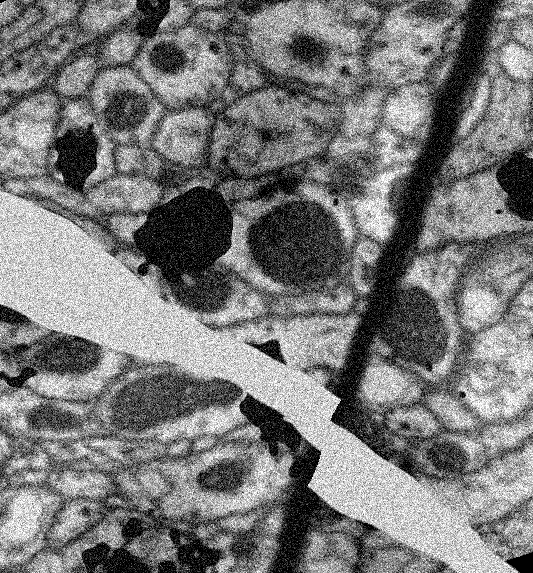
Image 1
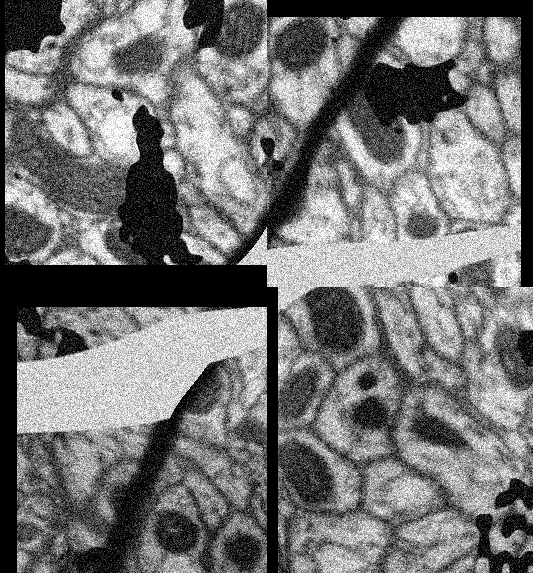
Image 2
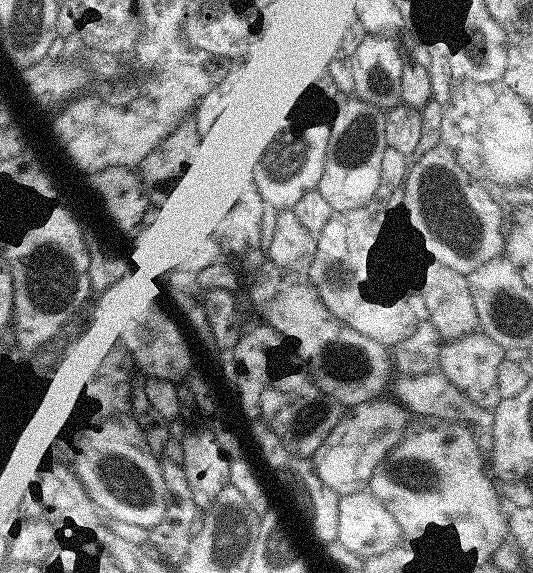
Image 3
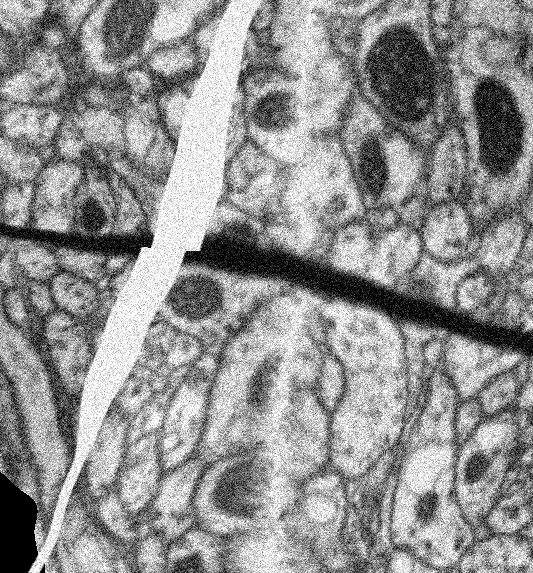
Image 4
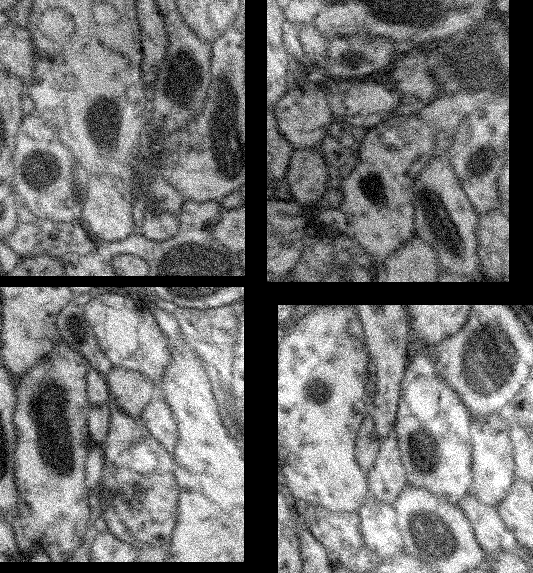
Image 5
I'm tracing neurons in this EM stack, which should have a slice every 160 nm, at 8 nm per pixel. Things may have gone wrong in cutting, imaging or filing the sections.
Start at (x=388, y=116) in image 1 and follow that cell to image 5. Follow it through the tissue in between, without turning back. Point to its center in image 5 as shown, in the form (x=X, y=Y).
(x=365, y=104)

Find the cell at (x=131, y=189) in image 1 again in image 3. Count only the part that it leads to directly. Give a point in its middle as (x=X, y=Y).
(x=471, y=362)

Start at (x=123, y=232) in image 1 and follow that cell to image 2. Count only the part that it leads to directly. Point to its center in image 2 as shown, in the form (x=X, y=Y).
(x=403, y=332)

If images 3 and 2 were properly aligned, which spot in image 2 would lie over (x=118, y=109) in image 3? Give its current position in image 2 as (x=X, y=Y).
(x=117, y=17)

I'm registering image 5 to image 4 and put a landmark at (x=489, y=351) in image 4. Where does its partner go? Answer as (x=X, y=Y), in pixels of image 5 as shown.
(x=140, y=359)

